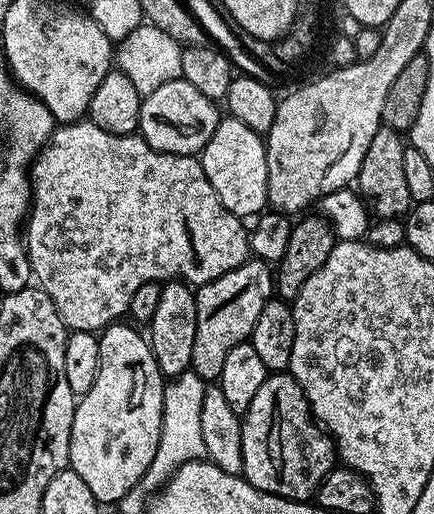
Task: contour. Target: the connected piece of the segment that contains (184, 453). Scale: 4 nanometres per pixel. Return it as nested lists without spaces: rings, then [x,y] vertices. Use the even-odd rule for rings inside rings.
[[[190,370],[172,376],[163,385],[163,413],[161,414],[161,438],[157,442],[157,454],[149,462],[149,470],[139,480],[138,491],[151,494],[181,466],[202,460],[207,455],[205,441],[201,435],[201,402],[205,400],[208,385],[197,373]]]

